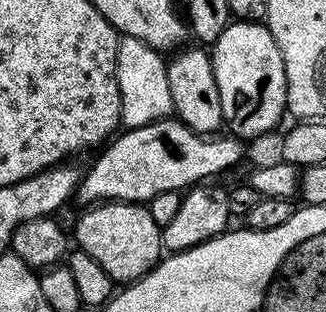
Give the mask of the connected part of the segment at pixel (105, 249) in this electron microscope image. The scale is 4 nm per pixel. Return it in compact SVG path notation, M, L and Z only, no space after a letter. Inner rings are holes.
M106 201L90 206L77 219L77 228L71 231L76 246L87 257L95 257L99 265L103 265L103 273L112 277L114 284L128 285L141 279L148 271L153 270L163 258L161 245L161 226L151 217L148 206L139 203L114 203Z

